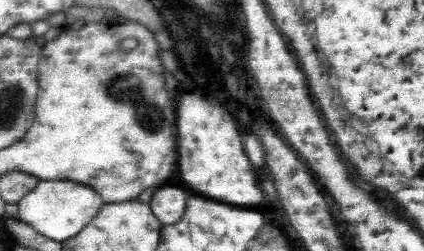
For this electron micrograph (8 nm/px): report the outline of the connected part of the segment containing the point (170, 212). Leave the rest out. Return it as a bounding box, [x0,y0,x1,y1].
[147,187,189,226]

